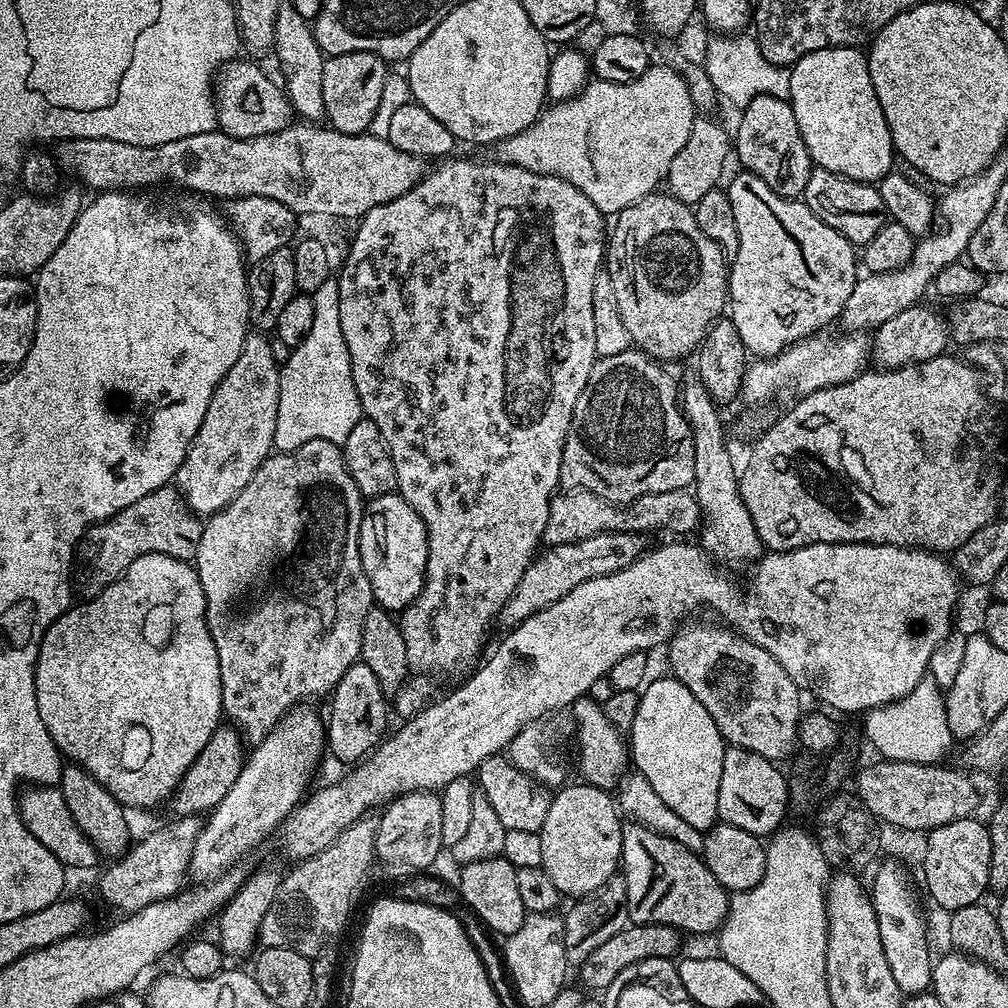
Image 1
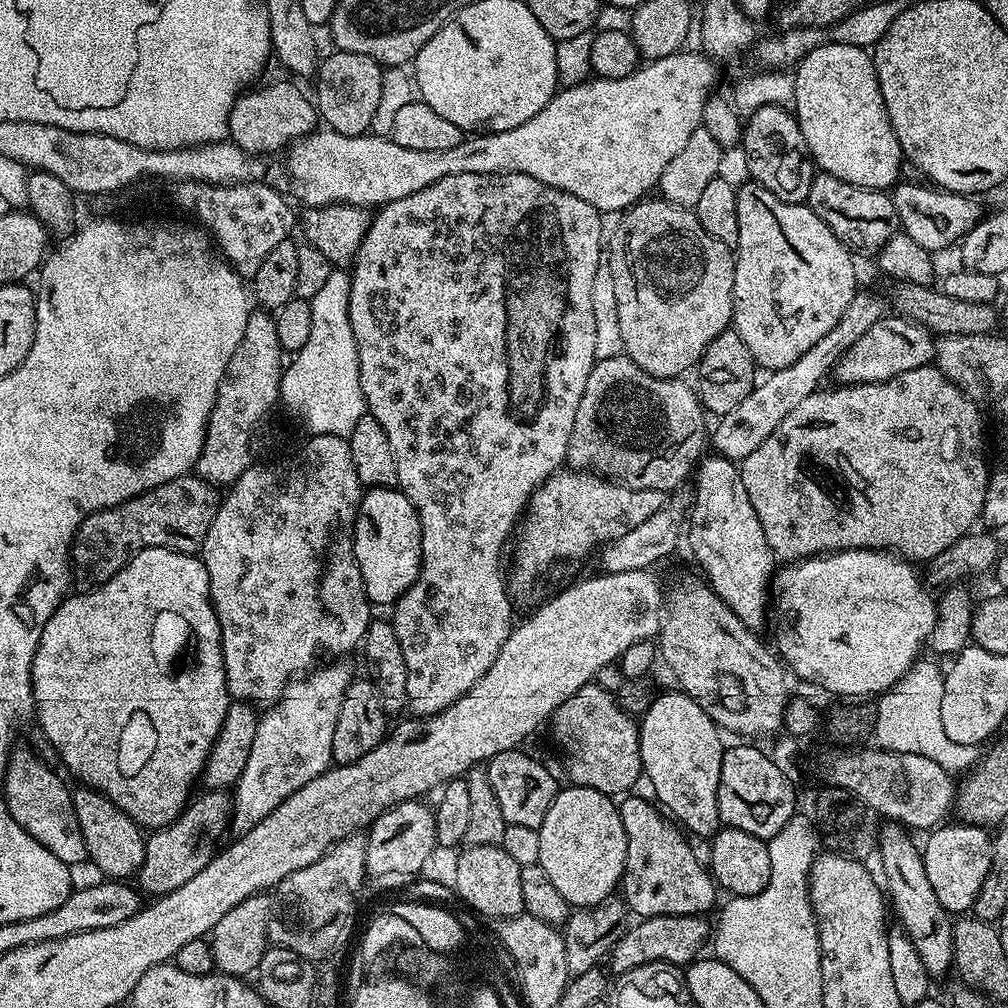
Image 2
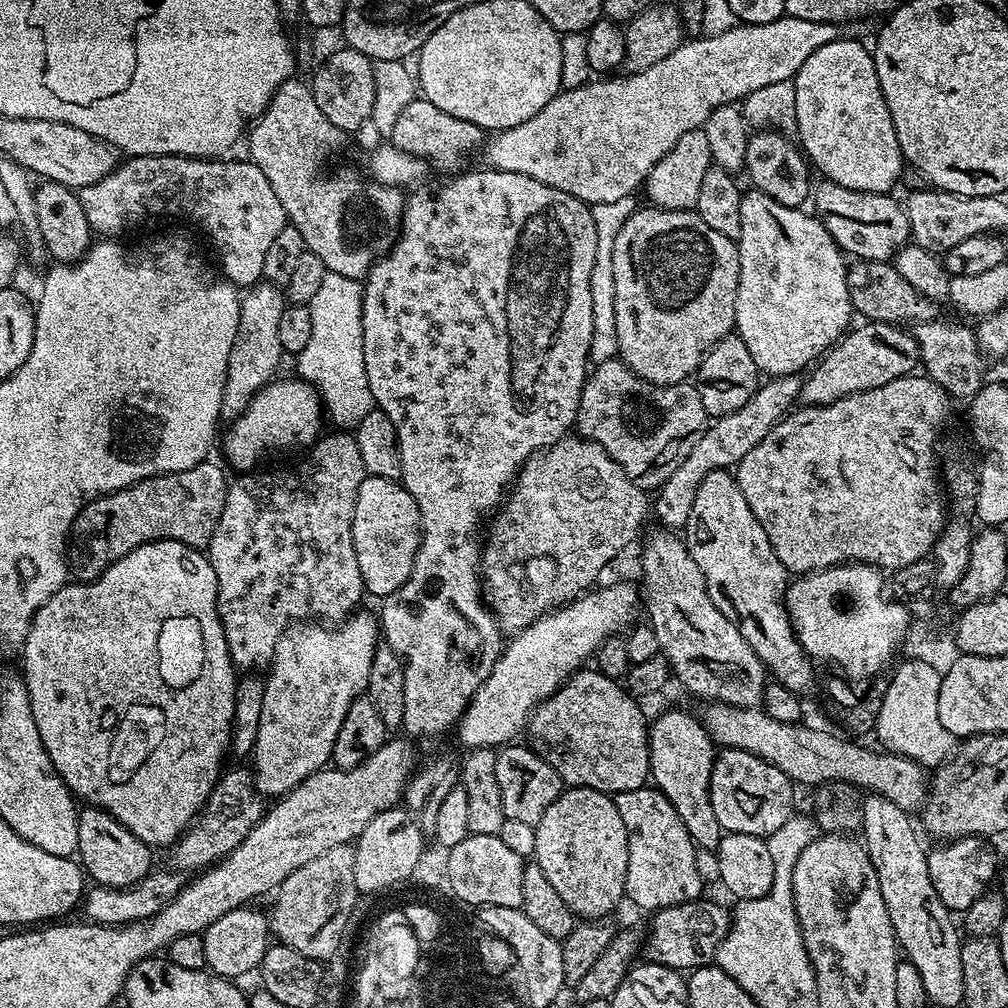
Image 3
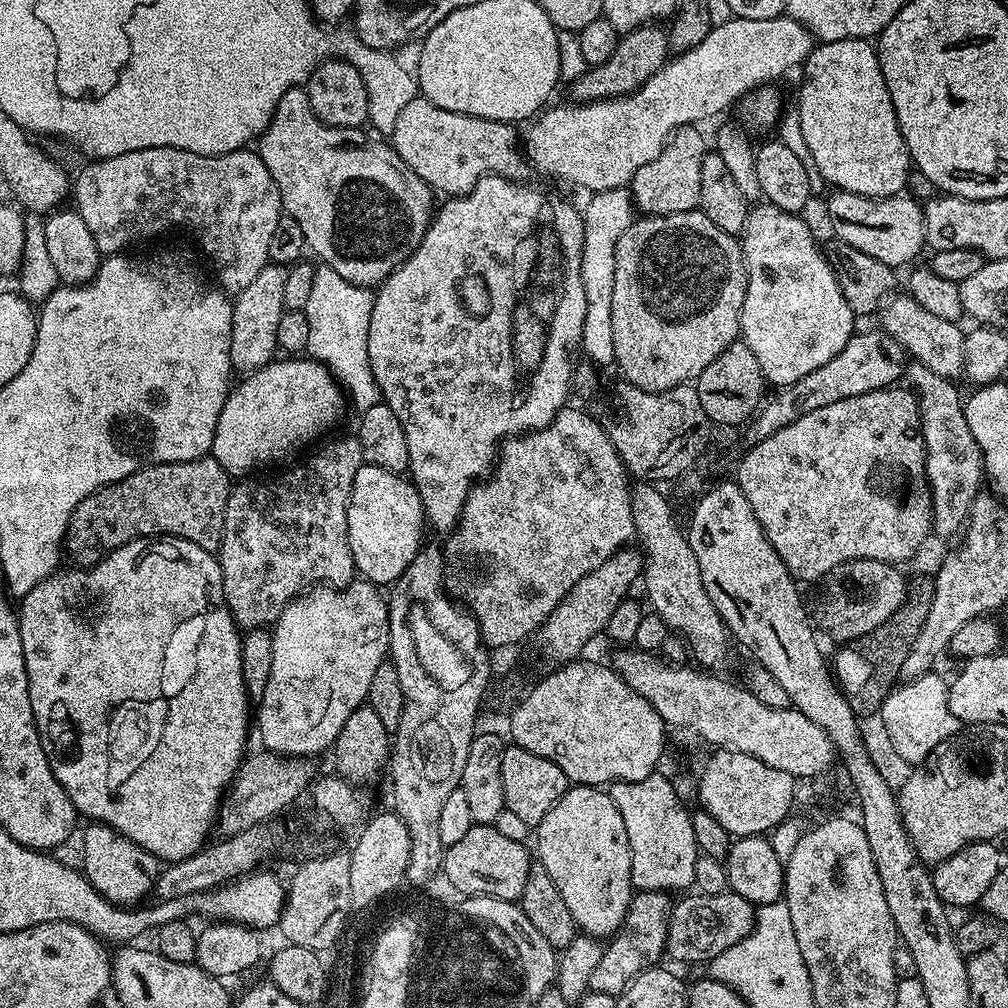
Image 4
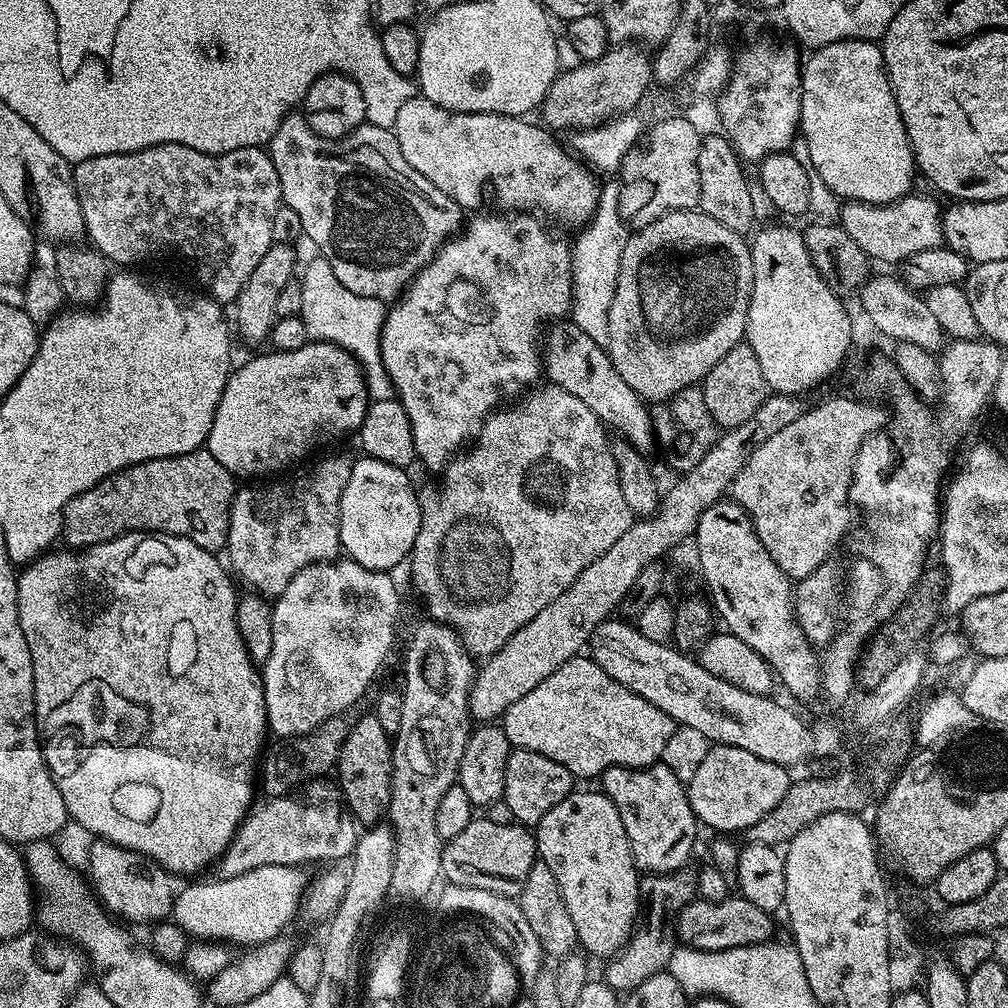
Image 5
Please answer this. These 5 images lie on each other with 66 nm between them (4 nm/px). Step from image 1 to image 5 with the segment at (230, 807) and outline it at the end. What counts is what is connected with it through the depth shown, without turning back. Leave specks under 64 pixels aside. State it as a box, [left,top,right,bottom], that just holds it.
[262,558,400,737]

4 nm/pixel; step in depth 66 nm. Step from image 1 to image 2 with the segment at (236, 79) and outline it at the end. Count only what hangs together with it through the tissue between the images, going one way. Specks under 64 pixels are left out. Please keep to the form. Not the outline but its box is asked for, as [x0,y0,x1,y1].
[228,79,318,154]

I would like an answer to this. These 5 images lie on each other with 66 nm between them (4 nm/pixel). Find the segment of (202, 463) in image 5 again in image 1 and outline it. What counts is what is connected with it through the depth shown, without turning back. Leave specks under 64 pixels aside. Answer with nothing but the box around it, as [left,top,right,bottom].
[74,486,203,600]

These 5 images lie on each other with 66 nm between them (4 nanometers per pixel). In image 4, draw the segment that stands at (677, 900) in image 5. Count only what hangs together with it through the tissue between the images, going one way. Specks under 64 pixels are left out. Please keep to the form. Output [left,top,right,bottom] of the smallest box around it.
[588,891,674,997]

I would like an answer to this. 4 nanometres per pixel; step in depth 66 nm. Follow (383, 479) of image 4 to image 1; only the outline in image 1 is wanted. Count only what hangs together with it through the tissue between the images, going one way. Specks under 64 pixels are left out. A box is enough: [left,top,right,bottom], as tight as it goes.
[360,494,428,614]

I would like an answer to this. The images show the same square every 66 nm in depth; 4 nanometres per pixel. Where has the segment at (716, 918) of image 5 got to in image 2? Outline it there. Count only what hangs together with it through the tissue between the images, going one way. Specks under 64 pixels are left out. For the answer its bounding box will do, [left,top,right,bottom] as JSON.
[606,916,710,974]

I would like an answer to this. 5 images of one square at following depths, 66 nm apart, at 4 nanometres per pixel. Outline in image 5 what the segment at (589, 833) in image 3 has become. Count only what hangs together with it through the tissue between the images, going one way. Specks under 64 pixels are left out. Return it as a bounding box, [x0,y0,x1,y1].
[534,790,640,958]

